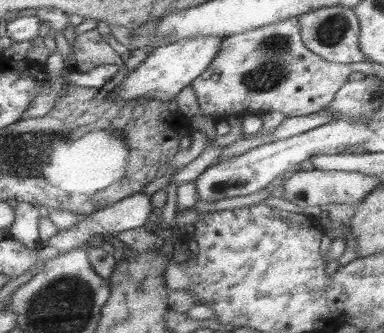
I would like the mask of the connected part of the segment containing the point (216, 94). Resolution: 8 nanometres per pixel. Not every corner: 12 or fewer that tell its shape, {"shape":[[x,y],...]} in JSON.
{"shape":[[298,17],[223,38],[192,81],[199,114],[315,113],[355,63]]}

